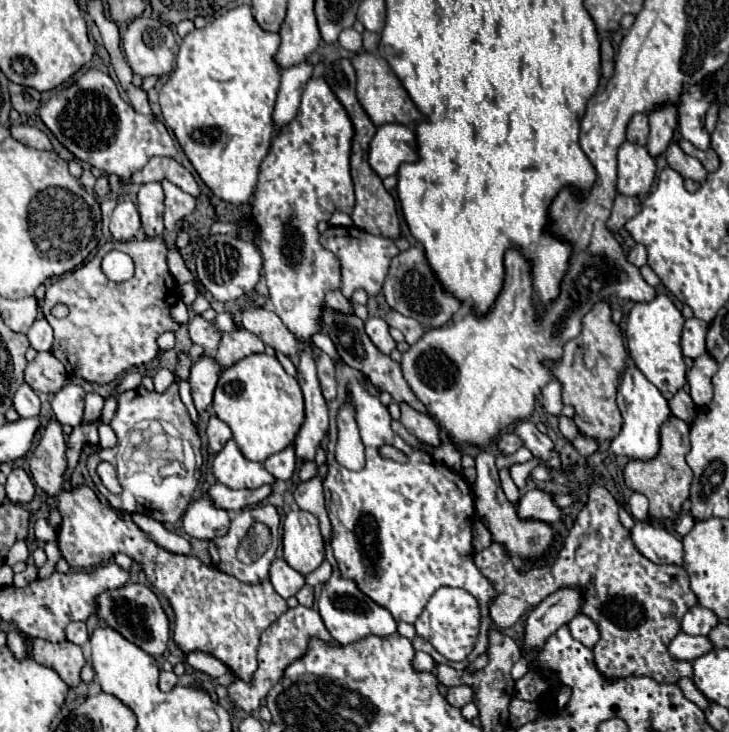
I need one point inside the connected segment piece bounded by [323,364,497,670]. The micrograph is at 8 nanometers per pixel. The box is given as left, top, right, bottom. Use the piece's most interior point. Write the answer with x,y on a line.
400,531

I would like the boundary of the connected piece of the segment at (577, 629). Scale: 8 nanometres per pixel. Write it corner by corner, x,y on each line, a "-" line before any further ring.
577,614
571,622
569,622
569,630
571,630
571,636
575,640
579,640
581,644
585,644
587,648
593,648
595,642
599,640
599,630
597,626
591,622
591,618
583,616
583,614

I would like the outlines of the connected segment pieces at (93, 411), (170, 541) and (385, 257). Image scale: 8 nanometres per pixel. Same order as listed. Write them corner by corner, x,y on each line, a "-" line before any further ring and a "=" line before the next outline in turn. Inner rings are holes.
89,392
85,398
85,414
83,414
83,426
85,424
93,424
101,418
101,410
103,410
103,398
97,392
=
133,514
133,522
135,522
157,546
161,546
161,548
165,548
165,550
169,550
169,552
175,552
175,554
191,554
191,546
189,546
189,542
187,542
183,536
179,536
179,534
167,530
161,522
153,520
151,516
=
331,226
327,232
321,234
321,244
323,244
323,248
331,248
331,252
337,254
339,260
341,260
341,266
343,266
341,292
343,292
345,298
351,298
351,294
355,290
365,290
367,296
371,296
371,298
381,294
385,276
389,272
389,264
391,264
393,256
397,256
397,252
399,252
399,248
395,246
393,240
373,236
373,234
359,230
355,226
351,226
351,228

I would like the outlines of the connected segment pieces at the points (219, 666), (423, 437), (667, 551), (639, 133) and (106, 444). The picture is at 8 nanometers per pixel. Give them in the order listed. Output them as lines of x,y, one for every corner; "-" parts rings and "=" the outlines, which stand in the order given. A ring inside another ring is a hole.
205,652
187,654
187,662
195,670
201,670
201,672
205,672
209,676
223,676
227,672
227,666
223,662
219,662
217,658
213,658
211,654
205,654
=
401,404
401,422
403,426
421,442
429,444
429,446
437,446
441,444
441,436
439,436
439,428
435,426
435,420
429,418
427,414
421,414
417,410
413,410
407,404
=
649,520
635,522
631,538
637,550
655,564
683,564
681,540
661,526
653,526
=
635,114
627,126
627,140
645,146
649,136
649,120
645,114
=
99,424
99,446
101,448
113,448
117,444
117,436
115,432
111,430
109,424

